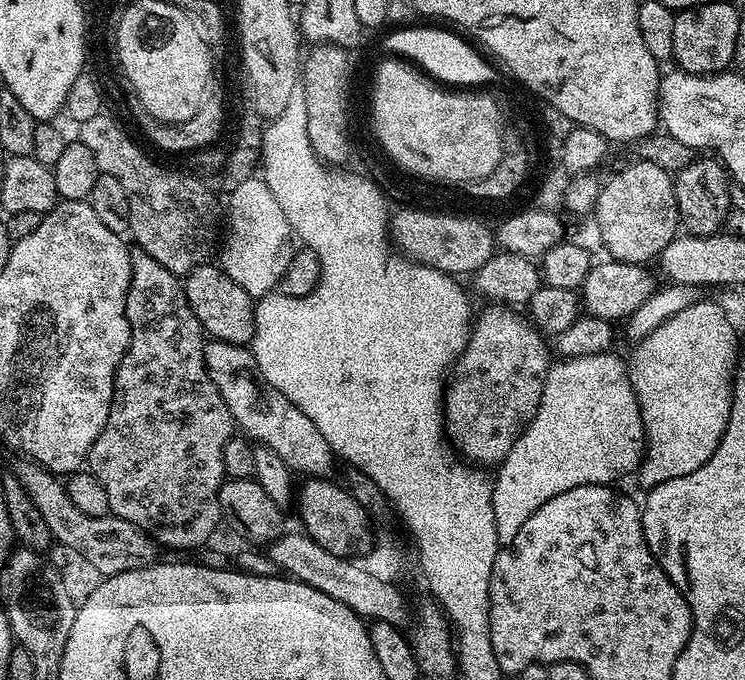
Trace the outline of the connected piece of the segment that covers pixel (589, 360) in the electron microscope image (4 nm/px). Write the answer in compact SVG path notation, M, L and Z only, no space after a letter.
M609 350L585 356L560 358L549 367L546 382L542 390L542 402L538 402L538 410L534 418L526 426L526 430L510 446L510 454L499 464L492 486L494 502L494 526L498 530L501 545L514 542L514 534L522 530L522 522L542 506L542 502L550 502L557 494L566 490L574 490L574 486L587 484L615 485L615 480L637 471L644 459L646 441L644 439L644 423L638 406L638 398L634 394L634 386L628 377L628 364Z

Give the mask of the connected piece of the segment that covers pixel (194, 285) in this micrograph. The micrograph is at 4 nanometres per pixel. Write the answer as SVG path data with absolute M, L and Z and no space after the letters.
M212 262L199 264L195 270L183 277L182 283L190 310L194 310L198 322L211 339L251 345L254 334L252 323L256 317L253 297L248 296L246 290L242 290L238 282L234 282L234 278L225 274L223 268Z

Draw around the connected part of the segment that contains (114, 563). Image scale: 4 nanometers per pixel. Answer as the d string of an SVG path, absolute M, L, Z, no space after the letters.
M16 458L16 461L10 464L10 470L16 475L18 482L22 482L22 490L31 495L35 506L41 511L53 541L58 544L60 542L78 553L83 561L92 564L103 577L116 576L126 570L145 568L155 563L158 546L151 537L117 516L82 514L78 506L71 502L65 481L57 473L48 472L42 465L27 458Z

